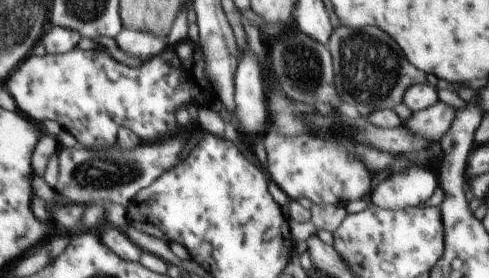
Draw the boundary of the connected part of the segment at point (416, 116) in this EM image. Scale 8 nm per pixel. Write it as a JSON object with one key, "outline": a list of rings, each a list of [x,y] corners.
{"outline":[[[440,100],[426,109],[413,112],[410,118],[402,121],[410,133],[424,137],[430,143],[439,142],[451,129],[455,119],[457,104],[443,103]]]}

